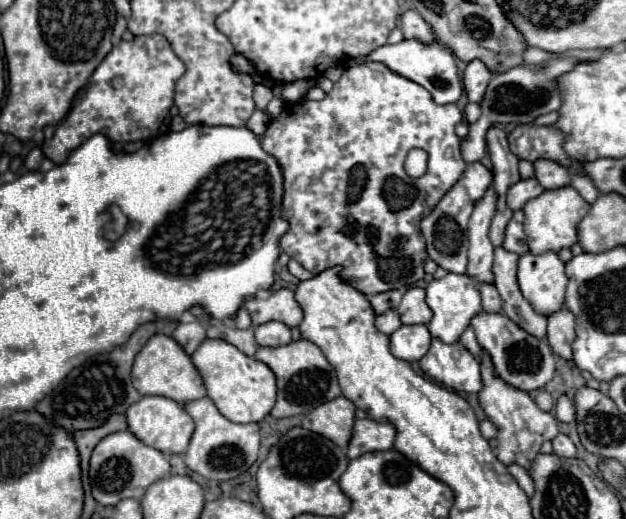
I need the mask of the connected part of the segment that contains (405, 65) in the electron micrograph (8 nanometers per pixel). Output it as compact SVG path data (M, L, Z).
M416 39L410 41L402 41L398 45L382 45L376 51L372 51L368 55L368 61L380 61L386 67L390 67L394 73L404 75L416 83L420 83L422 87L426 87L432 95L432 99L438 105L448 105L448 103L456 103L464 89L462 89L462 79L458 75L458 67L454 61L454 55L450 51L446 51L444 47L440 47L438 43L432 45L424 45Z

